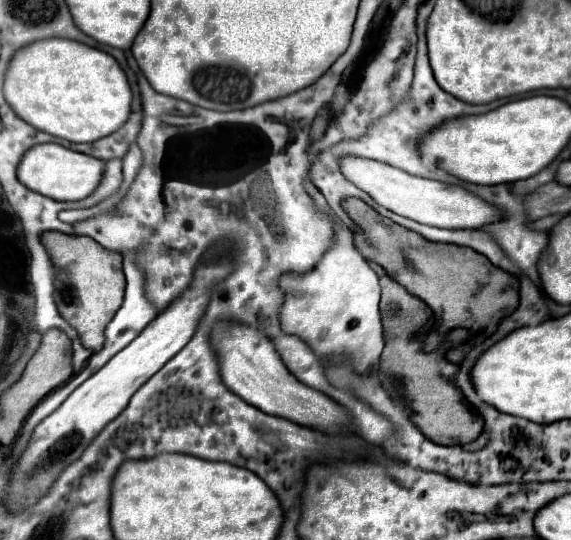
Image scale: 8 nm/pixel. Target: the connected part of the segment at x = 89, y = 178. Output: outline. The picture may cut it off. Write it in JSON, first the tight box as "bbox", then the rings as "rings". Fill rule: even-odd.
{"bbox":[18,143,104,201],"rings":[[[44,143],[44,145],[34,145],[26,155],[22,155],[18,163],[18,179],[22,185],[30,187],[30,191],[38,191],[40,195],[46,195],[54,201],[78,201],[88,197],[100,183],[104,171],[104,161],[76,153],[70,149],[64,149],[58,143]]]}

